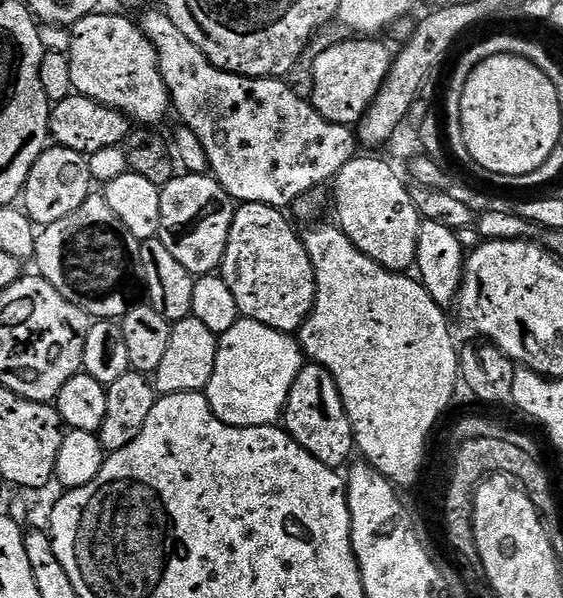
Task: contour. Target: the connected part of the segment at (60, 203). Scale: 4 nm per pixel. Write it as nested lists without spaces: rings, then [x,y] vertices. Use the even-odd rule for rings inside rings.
[[[51,144],[43,151],[37,164],[33,164],[33,168],[29,168],[29,180],[25,180],[21,209],[31,217],[36,227],[42,228],[49,224],[57,224],[57,220],[65,220],[65,216],[69,216],[69,212],[77,212],[77,208],[81,208],[81,204],[85,204],[87,197],[93,193],[93,179],[87,160],[88,155],[78,154],[64,146]]]

